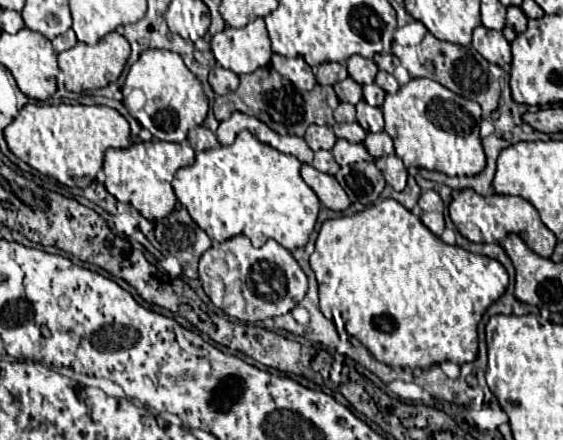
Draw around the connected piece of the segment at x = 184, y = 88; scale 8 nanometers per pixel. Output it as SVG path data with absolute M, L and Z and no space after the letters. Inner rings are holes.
M147 49L139 55L139 59L129 67L123 97L131 93L131 89L141 89L147 97L147 103L141 111L131 111L131 117L139 121L141 127L151 131L151 135L159 141L181 143L187 139L187 131L195 125L203 125L209 111L209 101L203 93L197 77L185 67L183 59L175 51L167 49Z

